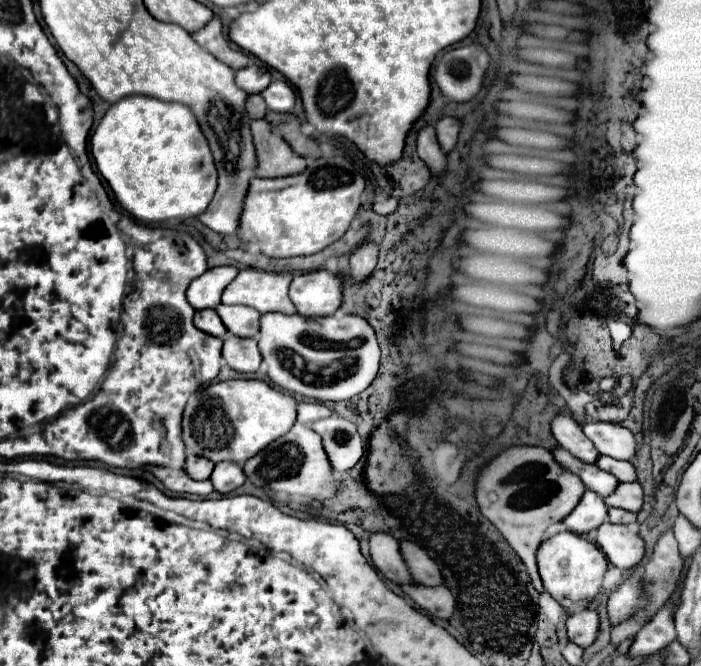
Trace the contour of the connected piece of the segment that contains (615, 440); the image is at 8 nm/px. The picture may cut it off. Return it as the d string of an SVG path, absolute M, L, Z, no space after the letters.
M588 422L584 424L584 434L604 456L612 456L616 460L630 460L634 456L634 434L622 424Z

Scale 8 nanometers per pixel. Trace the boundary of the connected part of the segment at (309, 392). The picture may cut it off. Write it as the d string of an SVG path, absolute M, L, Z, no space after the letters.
M282 312L262 314L258 348L268 364L268 376L274 384L294 394L304 392L304 396L318 402L350 400L364 392L378 374L380 362L374 328L356 314L314 318Z

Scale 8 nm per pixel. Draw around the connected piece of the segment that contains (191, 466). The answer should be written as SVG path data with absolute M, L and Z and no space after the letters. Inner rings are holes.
M188 456L186 458L186 472L194 480L208 480L214 470L214 464L210 460L204 460L202 456Z

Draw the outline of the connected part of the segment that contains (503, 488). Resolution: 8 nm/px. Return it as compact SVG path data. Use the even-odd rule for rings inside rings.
M514 446L504 450L482 468L476 482L480 512L502 532L512 550L526 564L532 578L536 572L536 550L542 542L544 530L550 524L564 520L572 508L576 508L584 492L584 482L574 472L558 464L550 450L540 446ZM502 474L510 474L510 478L502 482Z

